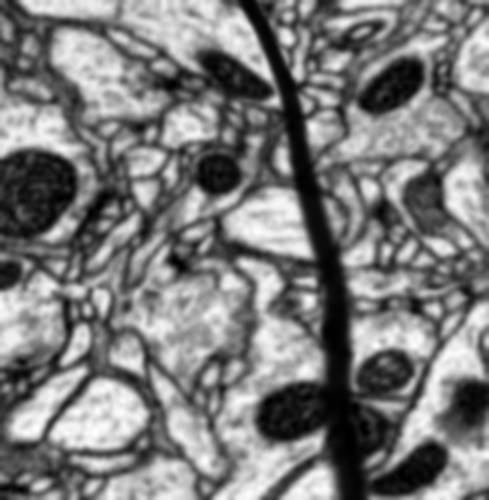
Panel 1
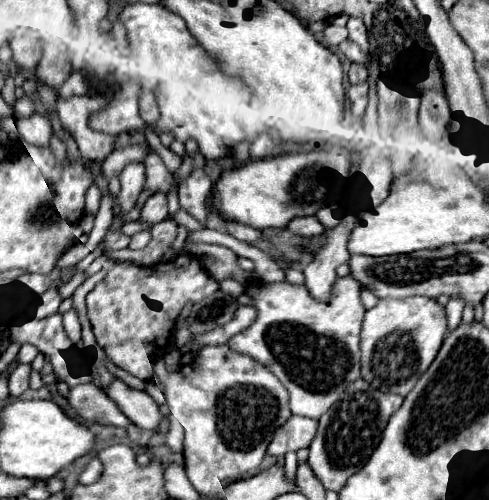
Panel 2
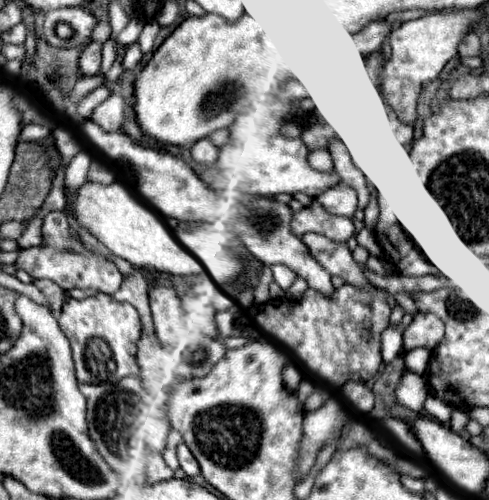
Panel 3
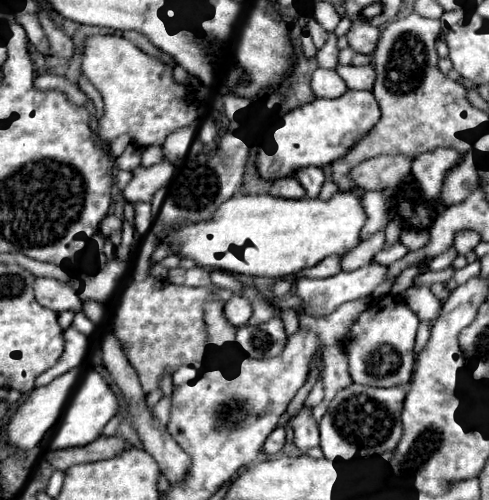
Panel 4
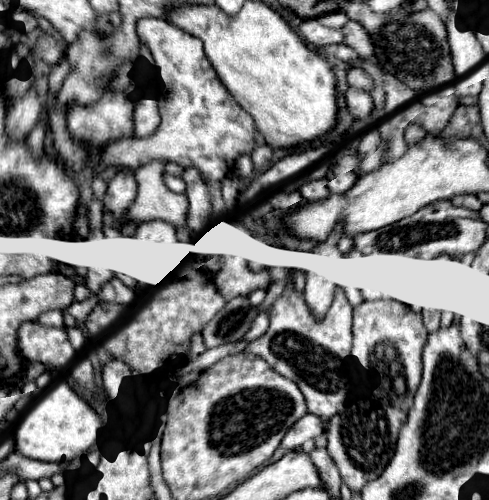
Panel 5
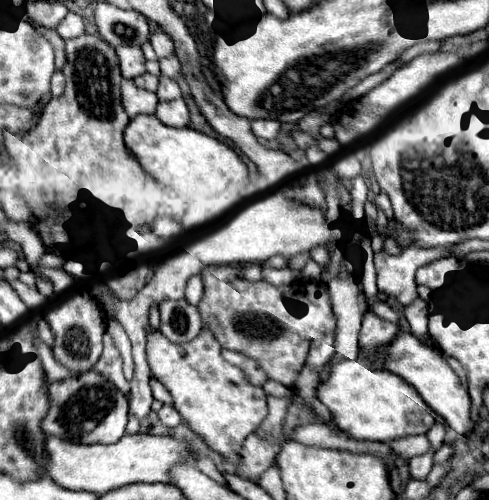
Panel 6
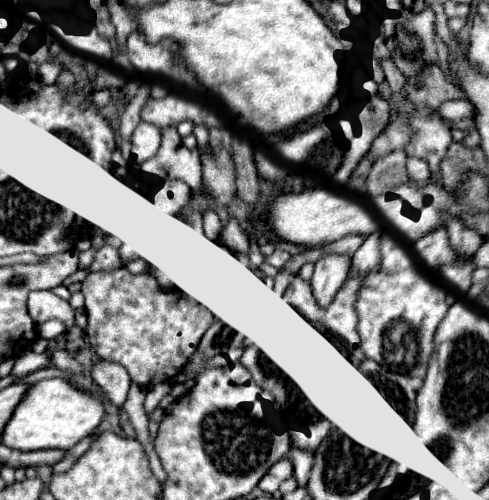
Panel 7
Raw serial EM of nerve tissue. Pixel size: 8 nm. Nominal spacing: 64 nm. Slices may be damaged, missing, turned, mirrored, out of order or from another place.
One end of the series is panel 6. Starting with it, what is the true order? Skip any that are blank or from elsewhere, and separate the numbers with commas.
6, 4, 1, 3, 7, 5, 2

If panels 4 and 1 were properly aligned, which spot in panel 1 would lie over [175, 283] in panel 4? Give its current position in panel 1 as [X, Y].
[189, 275]

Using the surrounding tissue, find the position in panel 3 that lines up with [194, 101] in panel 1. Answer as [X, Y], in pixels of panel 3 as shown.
[266, 141]

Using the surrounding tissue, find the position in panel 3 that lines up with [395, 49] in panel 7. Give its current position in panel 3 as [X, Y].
[71, 76]

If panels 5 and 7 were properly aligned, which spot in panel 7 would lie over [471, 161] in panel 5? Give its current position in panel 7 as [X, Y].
[475, 186]

